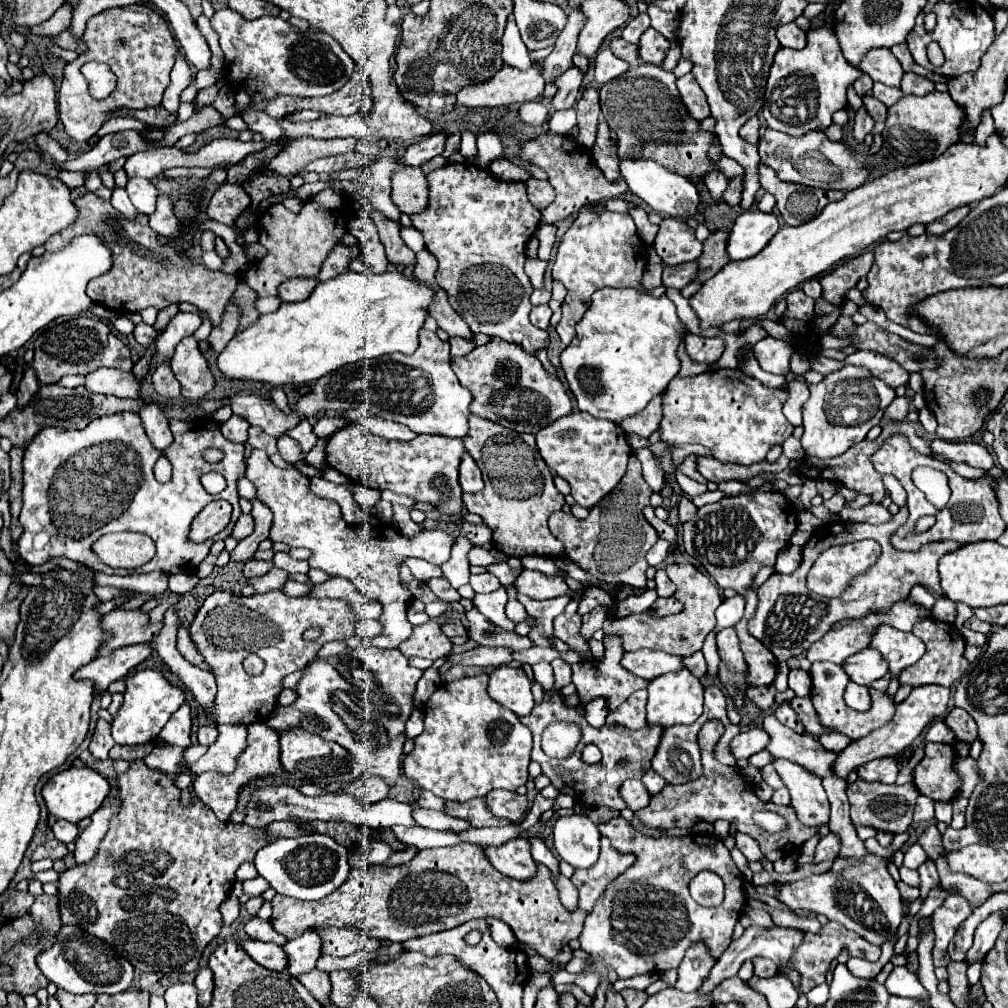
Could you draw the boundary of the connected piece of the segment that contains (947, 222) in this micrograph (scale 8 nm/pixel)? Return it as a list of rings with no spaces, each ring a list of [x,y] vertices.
[[[958,208],[958,210],[952,210],[950,214],[942,216],[938,222],[932,222],[930,226],[926,226],[926,234],[934,234],[934,236],[940,236],[940,234],[946,234],[948,230],[952,230],[954,226],[958,226],[962,222],[962,218],[968,214],[970,208]]]

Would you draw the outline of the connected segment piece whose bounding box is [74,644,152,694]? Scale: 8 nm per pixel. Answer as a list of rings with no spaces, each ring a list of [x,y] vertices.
[[[134,644],[118,648],[110,654],[100,654],[88,666],[80,668],[74,674],[74,678],[94,682],[94,692],[102,694],[112,682],[126,678],[126,674],[140,662],[144,662],[150,652],[152,652],[150,644]]]

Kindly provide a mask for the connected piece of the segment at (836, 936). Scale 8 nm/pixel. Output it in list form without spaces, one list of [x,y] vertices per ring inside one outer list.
[[[828,922],[826,926],[822,926],[822,932],[820,932],[820,934],[810,934],[810,932],[806,932],[802,946],[796,950],[796,954],[794,954],[794,958],[792,958],[792,960],[794,960],[794,968],[802,974],[802,984],[800,984],[800,986],[802,986],[804,992],[812,990],[814,986],[818,986],[818,984],[822,984],[822,982],[826,980],[826,970],[830,968],[830,962],[832,962],[844,948],[850,952],[850,956],[866,958],[866,960],[870,960],[870,962],[876,962],[876,960],[880,958],[880,948],[878,948],[878,946],[866,942],[862,936],[856,936],[854,932],[848,932],[844,926],[838,926],[836,922]]]

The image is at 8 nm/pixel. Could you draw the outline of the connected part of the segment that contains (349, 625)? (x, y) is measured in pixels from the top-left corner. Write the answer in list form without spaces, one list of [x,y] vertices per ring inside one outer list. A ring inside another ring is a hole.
[[[270,590],[254,596],[238,596],[232,592],[210,594],[190,624],[190,638],[196,644],[196,650],[204,656],[204,662],[210,666],[218,684],[214,704],[202,710],[206,720],[216,726],[248,726],[252,722],[266,722],[274,714],[284,676],[310,664],[326,642],[346,642],[348,638],[356,636],[356,622],[358,616],[344,600],[314,596],[292,598],[282,590]],[[310,626],[320,626],[322,636],[314,642],[304,642],[302,634]],[[248,654],[264,658],[266,670],[260,676],[248,676],[244,672],[242,660]]]

